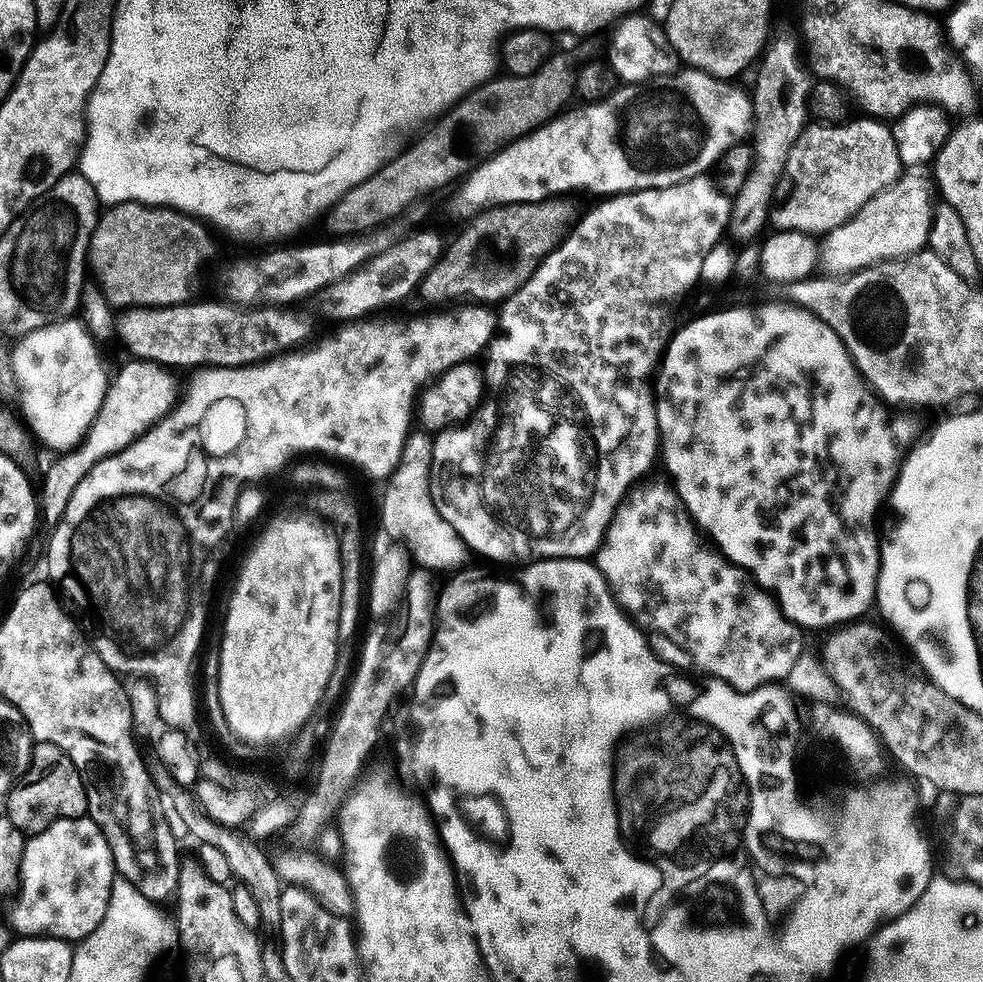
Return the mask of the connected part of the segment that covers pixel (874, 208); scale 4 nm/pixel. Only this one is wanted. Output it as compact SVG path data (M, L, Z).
M924 174L901 175L866 201L844 224L826 232L818 244L819 271L829 276L847 276L850 272L859 272L873 264L897 260L923 249L932 230L934 188L929 177L927 180L920 175Z

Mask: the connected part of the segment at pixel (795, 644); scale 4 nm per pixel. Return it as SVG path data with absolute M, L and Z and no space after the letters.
M652 480L649 484L642 483L644 482L637 483L616 505L612 519L609 521L608 528L605 529L603 539L600 541L600 546L594 553L596 569L603 574L609 590L612 591L612 597L616 599L616 603L628 613L629 617L641 629L647 630L649 633L661 632L666 639L673 640L676 644L684 643L684 648L688 651L689 658L700 667L699 671L701 673L717 676L720 680L725 680L730 687L736 688L740 692L749 692L755 688L763 688L764 685L771 682L783 681L790 674L790 670L794 670L794 662L798 662L798 658L805 655L806 652L806 648L804 648L805 633L800 625L795 624L794 621L786 616L783 610L780 609L779 604L776 603L776 597L772 593L761 588L743 568L738 567L736 564L731 564L720 552L719 548L713 546L705 539L700 529L696 527L695 520L689 516L684 508L684 504L680 501L680 495L676 493L676 489L672 487L671 483L664 481L663 484L660 480Z

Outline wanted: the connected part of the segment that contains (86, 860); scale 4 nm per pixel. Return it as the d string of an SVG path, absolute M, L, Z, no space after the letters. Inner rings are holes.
M88 816L59 820L37 836L28 836L20 873L20 900L12 908L11 927L20 936L53 936L69 942L85 940L106 918L112 883L118 879L110 846Z

